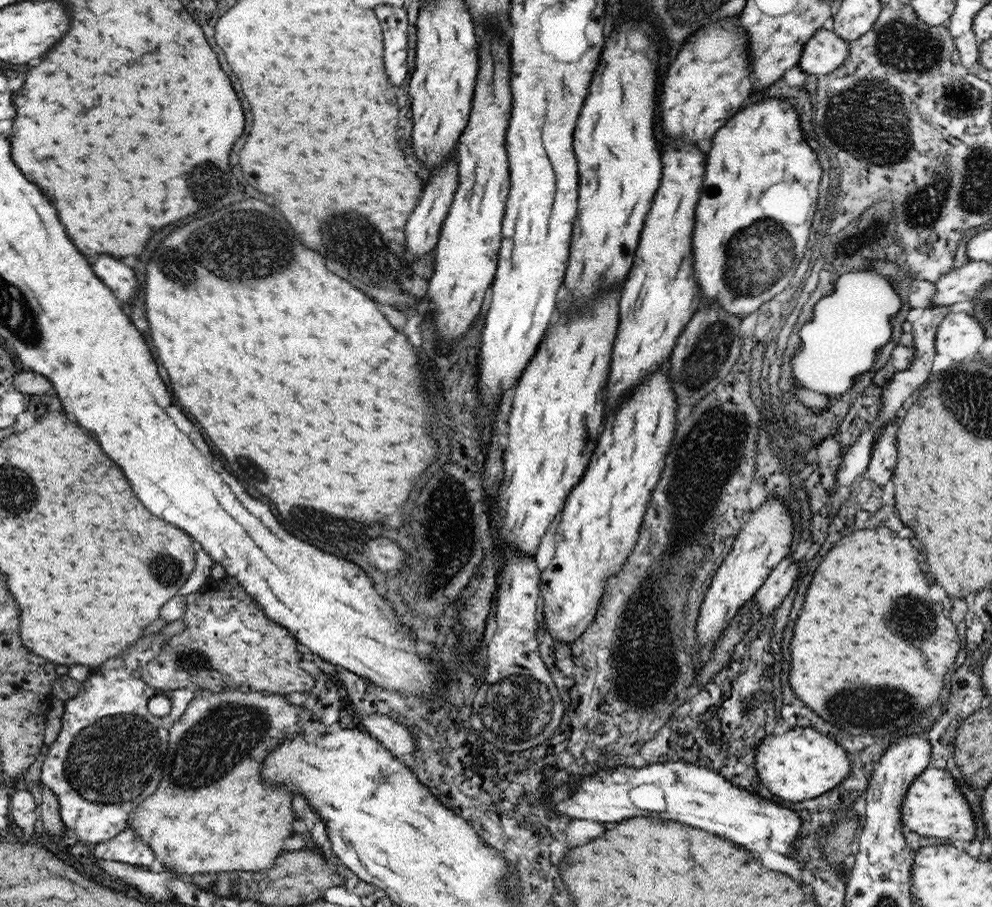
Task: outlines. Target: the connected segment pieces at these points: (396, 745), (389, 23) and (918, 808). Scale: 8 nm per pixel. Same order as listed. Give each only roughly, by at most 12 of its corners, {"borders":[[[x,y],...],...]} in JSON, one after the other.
{"borders":[[[383,714],[357,720],[395,757],[417,749],[408,728]],[[392,4],[376,8],[384,62],[394,86],[406,82],[408,19]],[[946,770],[904,797],[902,828],[925,841],[975,840],[975,816]]]}

